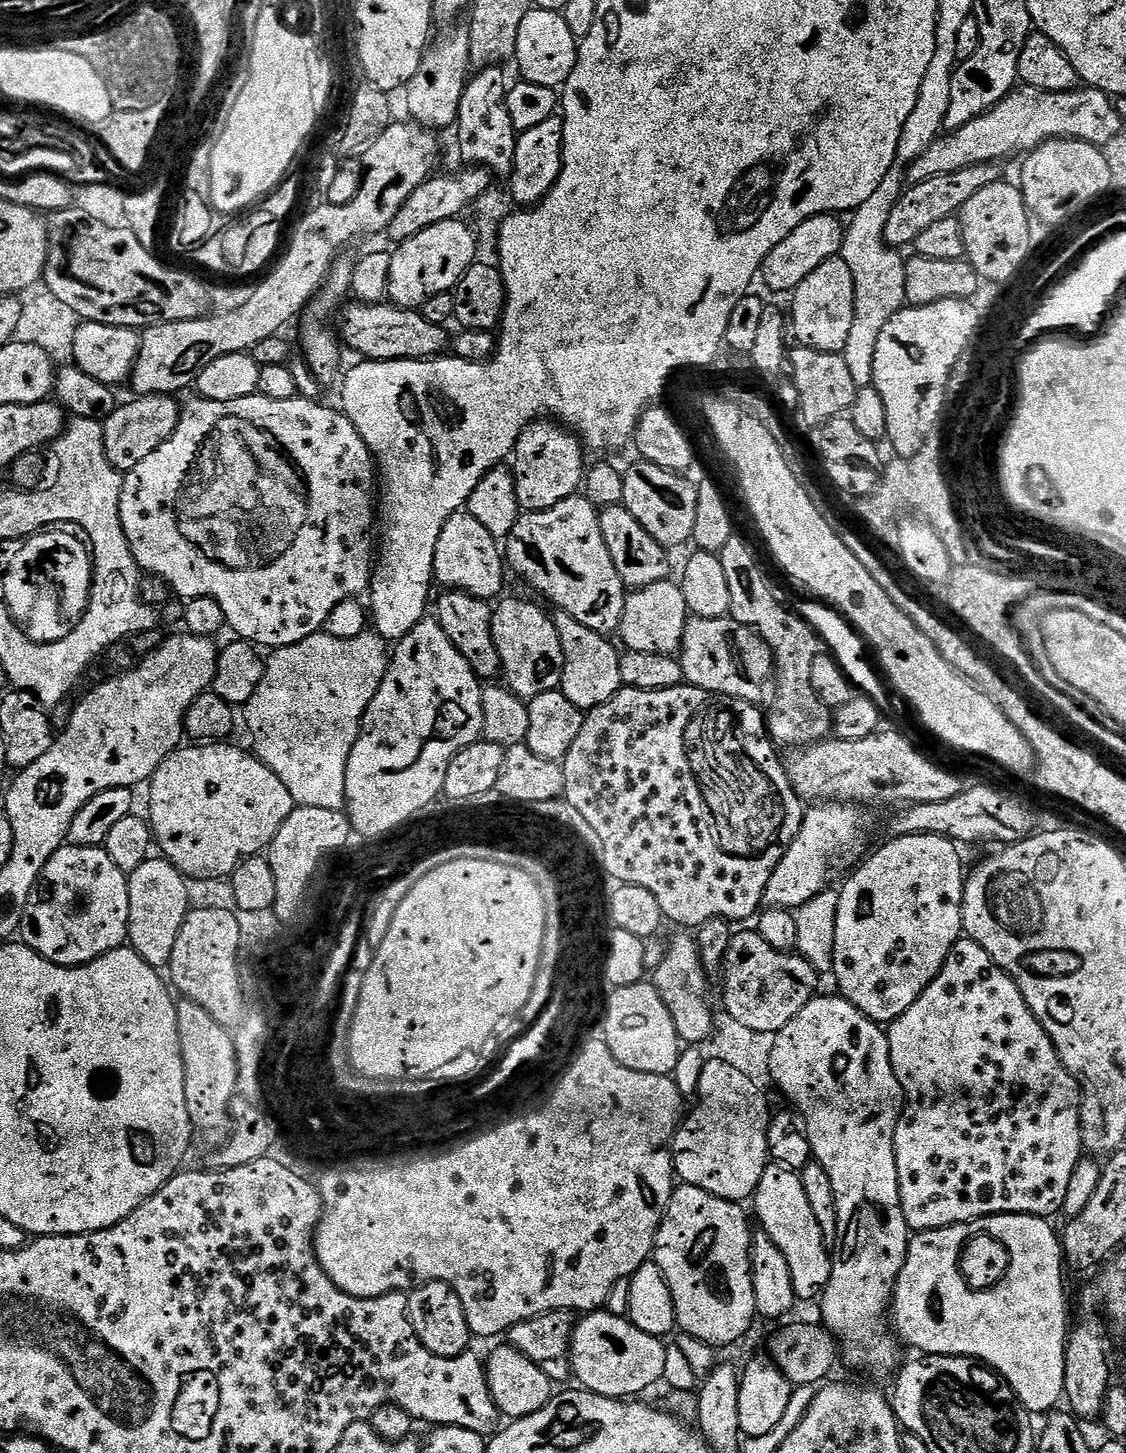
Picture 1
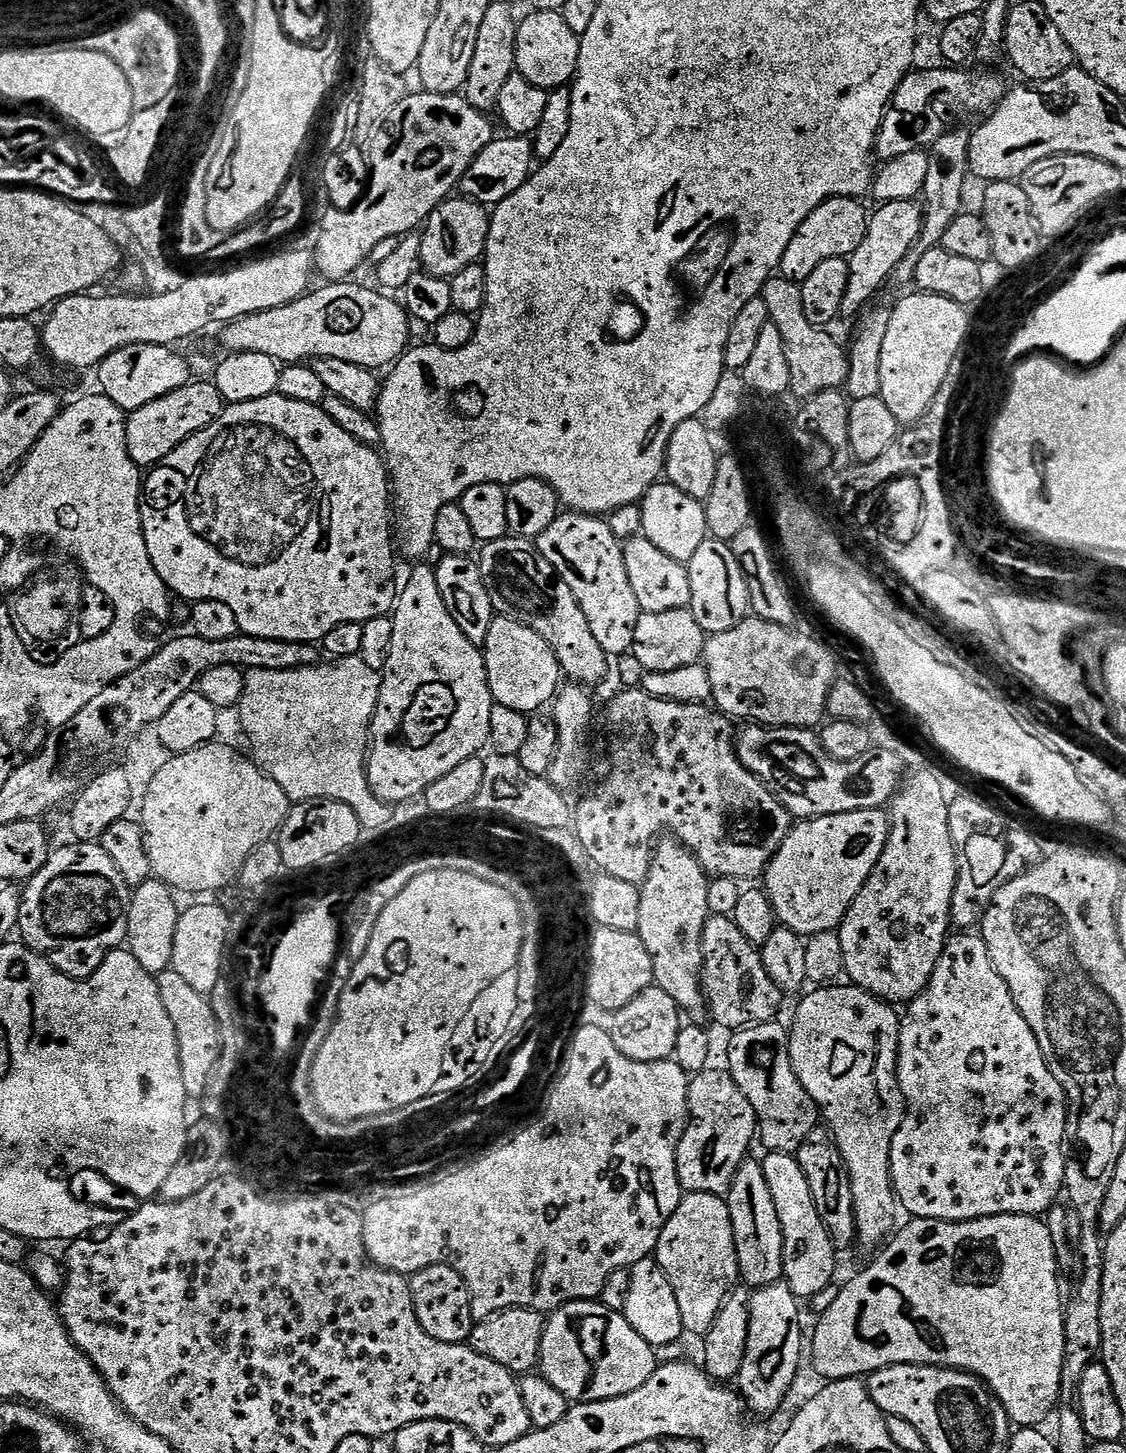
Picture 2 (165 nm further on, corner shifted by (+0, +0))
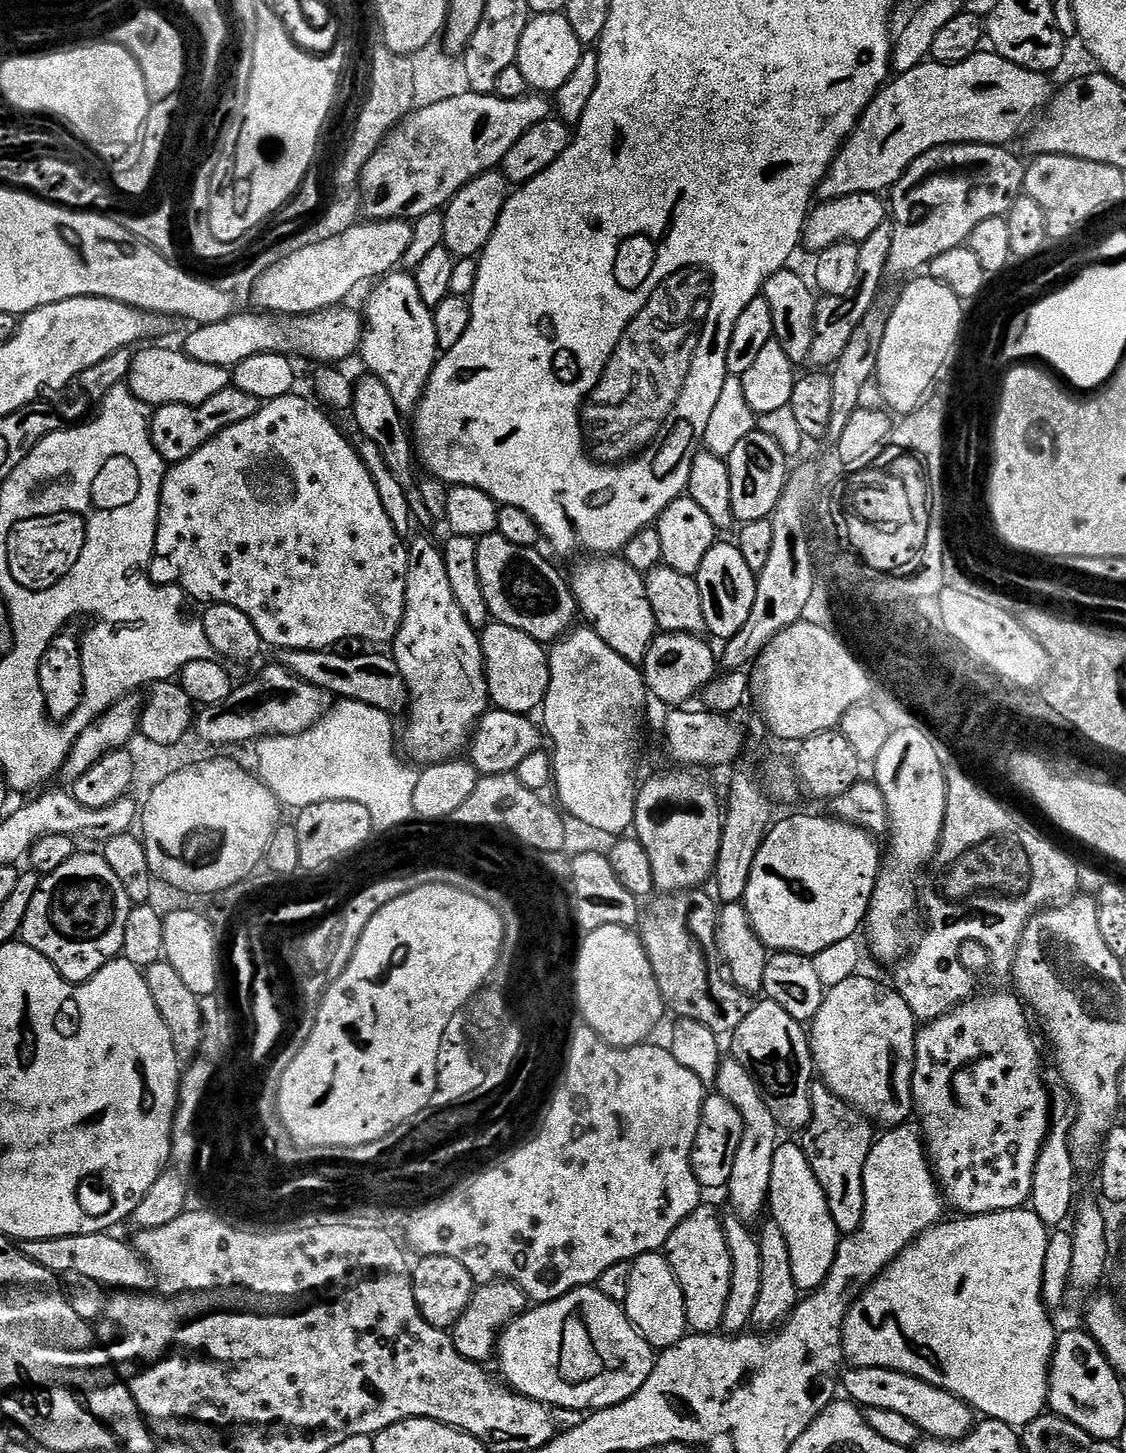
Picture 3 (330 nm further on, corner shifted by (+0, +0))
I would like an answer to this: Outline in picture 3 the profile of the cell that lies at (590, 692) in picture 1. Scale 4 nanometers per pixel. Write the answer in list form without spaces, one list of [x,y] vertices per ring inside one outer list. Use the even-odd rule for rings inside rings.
[[[495,532],[481,537],[477,541],[476,549],[483,598],[486,600],[489,615],[497,623],[510,626],[511,629],[516,629],[545,646],[561,639],[573,627],[572,619],[577,619],[578,609],[569,581],[565,577],[564,580],[560,577],[559,570],[539,553],[540,550],[537,547],[515,546],[514,543],[506,541]]]

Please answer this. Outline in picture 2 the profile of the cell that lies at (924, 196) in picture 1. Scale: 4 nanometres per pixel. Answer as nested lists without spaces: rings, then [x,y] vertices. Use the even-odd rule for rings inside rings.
[[[885,200],[879,207],[877,212],[873,211],[868,217],[868,229],[866,238],[862,238],[862,246],[858,246],[858,250],[854,250],[854,254],[847,257],[846,298],[842,298],[840,311],[840,316],[844,318],[856,315],[859,317],[873,303],[871,300],[875,298],[876,291],[890,280],[898,262],[906,258],[910,246],[914,246],[922,230],[924,214],[916,200]]]

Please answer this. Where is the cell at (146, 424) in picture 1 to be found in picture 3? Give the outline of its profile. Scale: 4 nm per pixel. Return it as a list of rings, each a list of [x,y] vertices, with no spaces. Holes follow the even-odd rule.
[[[236,387],[222,390],[222,394],[214,394],[206,402],[202,402],[196,408],[194,406],[182,406],[181,404],[161,404],[151,415],[152,441],[154,450],[164,459],[165,465],[171,466],[190,458],[196,450],[206,446],[210,438],[222,434],[230,426],[238,426],[238,422],[246,422],[246,418],[254,418],[258,414],[262,401],[246,394]]]

